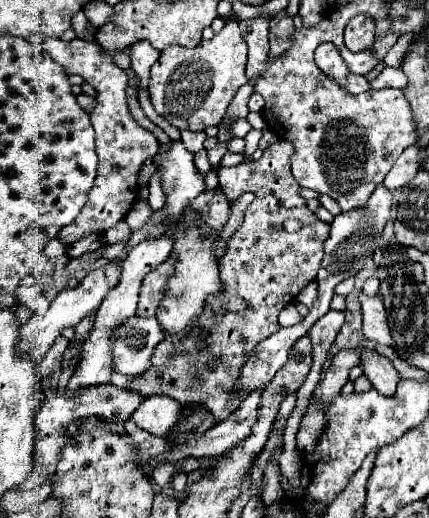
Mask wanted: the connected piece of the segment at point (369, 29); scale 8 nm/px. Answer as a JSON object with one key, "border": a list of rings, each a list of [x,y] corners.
{"border":[[[355,16],[349,20],[345,26],[345,46],[351,48],[353,52],[367,50],[373,44],[375,38],[375,24],[371,16]]]}

